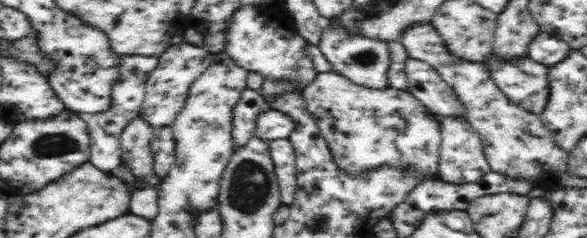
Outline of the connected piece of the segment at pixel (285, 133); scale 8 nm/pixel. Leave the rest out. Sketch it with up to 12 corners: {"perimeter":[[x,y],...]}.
{"perimeter":[[268,109],[256,120],[253,137],[288,139],[295,129],[289,115]]}

